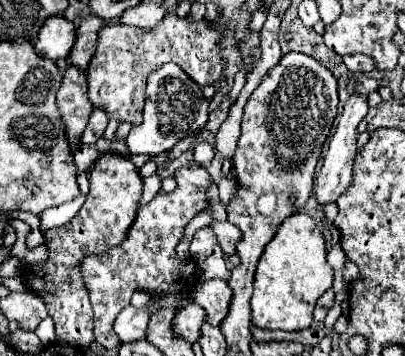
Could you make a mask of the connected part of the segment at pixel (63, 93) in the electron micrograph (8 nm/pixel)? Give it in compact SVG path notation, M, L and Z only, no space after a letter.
M74 65L66 69L62 85L58 89L58 109L66 123L68 139L76 141L76 137L80 137L86 129L88 117L92 113L92 103L88 99L86 73L82 69L76 69Z

